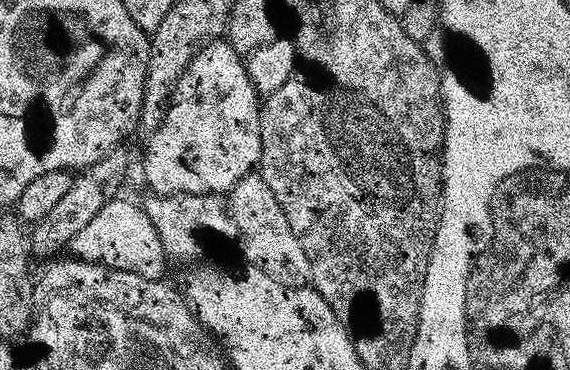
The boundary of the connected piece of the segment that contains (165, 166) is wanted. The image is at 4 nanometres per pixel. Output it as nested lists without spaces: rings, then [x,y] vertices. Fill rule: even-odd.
[[[215,38],[202,45],[201,50],[195,54],[192,58],[192,62],[188,62],[188,66],[184,70],[184,74],[180,78],[180,82],[176,86],[176,90],[172,94],[170,99],[170,105],[168,110],[164,114],[164,122],[160,122],[160,126],[152,133],[149,133],[148,140],[150,140],[150,145],[146,148],[146,184],[150,187],[149,191],[151,193],[160,195],[160,196],[175,196],[183,192],[184,194],[229,194],[236,186],[236,182],[240,182],[240,178],[251,175],[259,167],[260,161],[262,159],[262,143],[260,142],[260,93],[254,89],[252,82],[246,74],[246,68],[243,64],[243,61],[240,59],[240,53],[230,45],[230,41],[225,38]]]

